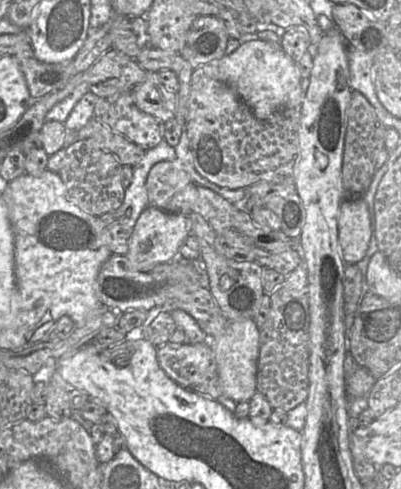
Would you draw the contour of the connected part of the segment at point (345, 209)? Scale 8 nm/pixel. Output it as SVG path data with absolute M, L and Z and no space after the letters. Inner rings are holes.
M364 199L343 200L338 213L338 241L346 264L357 264L363 259L370 237L370 219Z

